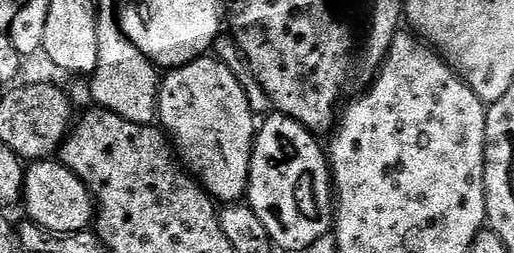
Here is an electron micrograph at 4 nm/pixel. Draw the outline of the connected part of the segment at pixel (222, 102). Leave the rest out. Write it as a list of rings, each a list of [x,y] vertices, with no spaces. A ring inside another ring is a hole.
[[[217,57],[196,59],[182,67],[172,68],[166,75],[169,76],[166,79],[164,76],[159,83],[157,115],[160,126],[169,136],[180,162],[218,204],[228,205],[244,200],[248,189],[255,116],[247,101],[247,93],[243,93],[243,85],[239,85],[237,75],[231,73],[231,69],[227,69],[227,65]]]

